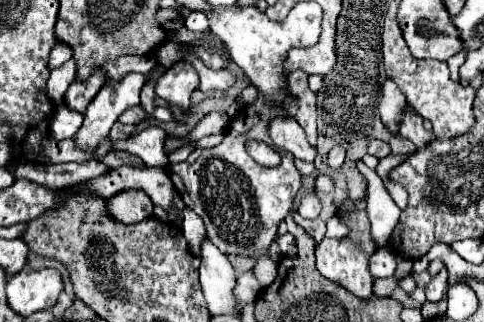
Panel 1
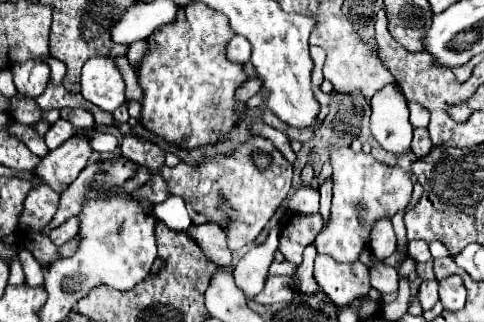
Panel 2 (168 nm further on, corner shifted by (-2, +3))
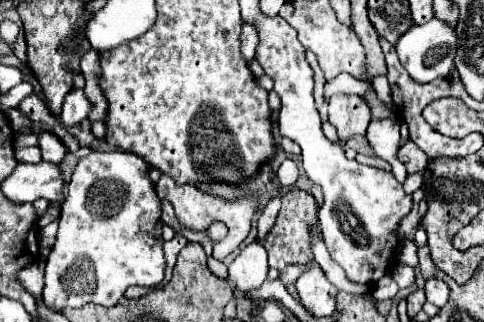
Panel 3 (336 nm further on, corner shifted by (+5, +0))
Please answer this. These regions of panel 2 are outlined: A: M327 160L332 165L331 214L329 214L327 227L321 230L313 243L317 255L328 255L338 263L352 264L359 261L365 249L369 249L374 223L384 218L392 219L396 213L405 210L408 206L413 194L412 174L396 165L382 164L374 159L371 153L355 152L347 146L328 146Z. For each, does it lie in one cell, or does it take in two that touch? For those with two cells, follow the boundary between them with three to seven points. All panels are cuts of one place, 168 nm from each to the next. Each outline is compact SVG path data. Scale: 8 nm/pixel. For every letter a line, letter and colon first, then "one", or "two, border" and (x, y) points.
A: one

